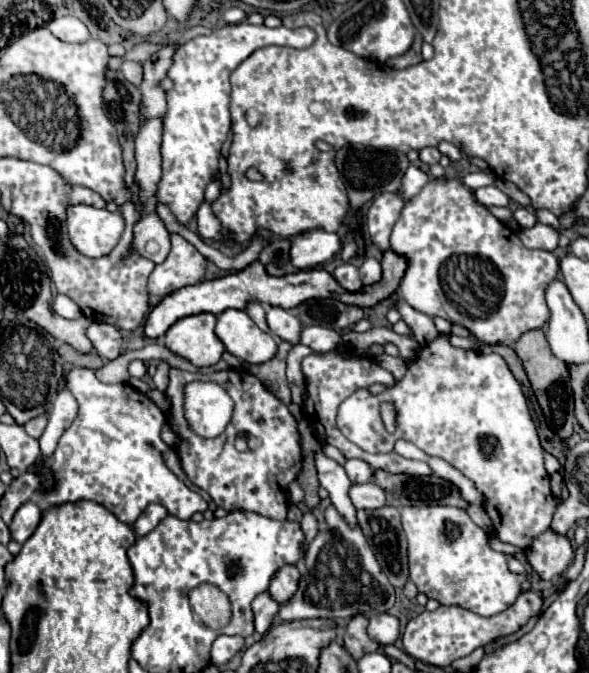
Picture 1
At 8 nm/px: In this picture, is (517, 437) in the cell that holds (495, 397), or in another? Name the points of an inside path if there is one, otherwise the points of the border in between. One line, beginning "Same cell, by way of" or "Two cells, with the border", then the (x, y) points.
Same cell, by way of (511, 417)

